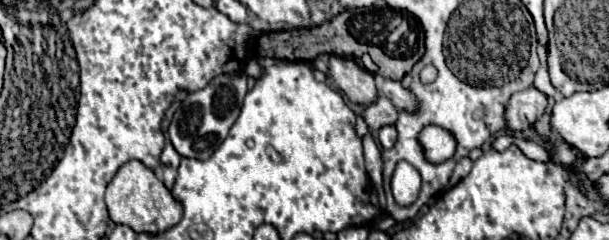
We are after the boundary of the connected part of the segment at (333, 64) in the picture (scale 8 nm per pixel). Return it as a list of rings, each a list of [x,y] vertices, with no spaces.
[[[330,56],[328,66],[330,66],[330,76],[336,80],[336,84],[348,96],[350,102],[370,106],[372,102],[378,100],[378,88],[374,76],[362,70],[356,62]]]

